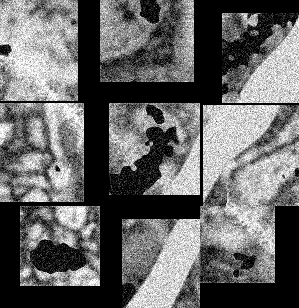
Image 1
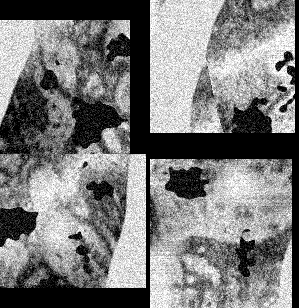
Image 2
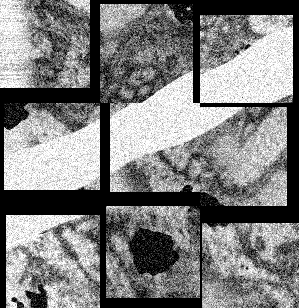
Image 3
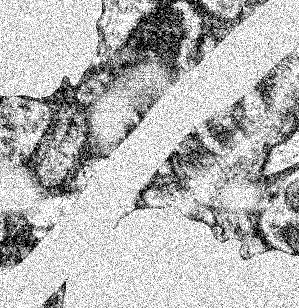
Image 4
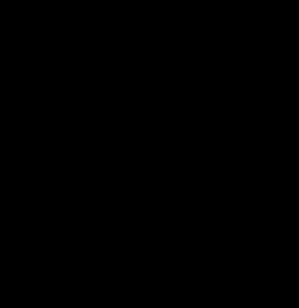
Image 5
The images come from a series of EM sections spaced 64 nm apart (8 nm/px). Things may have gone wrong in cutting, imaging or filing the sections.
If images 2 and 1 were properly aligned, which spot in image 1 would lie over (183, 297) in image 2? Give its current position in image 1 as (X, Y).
(40, 155)

